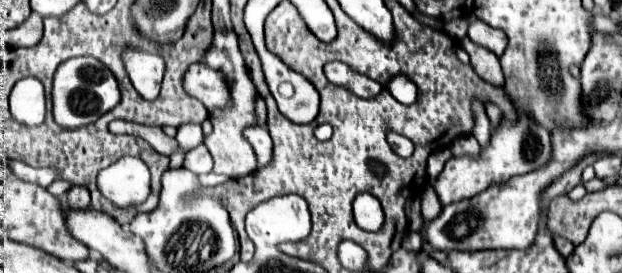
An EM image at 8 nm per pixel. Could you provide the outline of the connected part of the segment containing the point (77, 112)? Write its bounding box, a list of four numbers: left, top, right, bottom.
[51,56,119,128]

